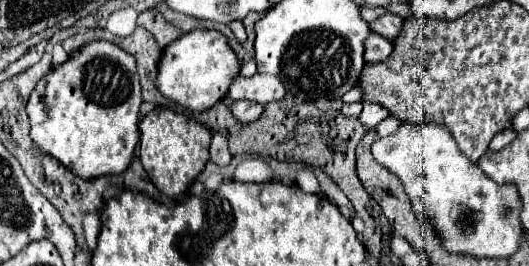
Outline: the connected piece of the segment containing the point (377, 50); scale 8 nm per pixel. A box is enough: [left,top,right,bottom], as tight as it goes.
[363,32,393,62]

